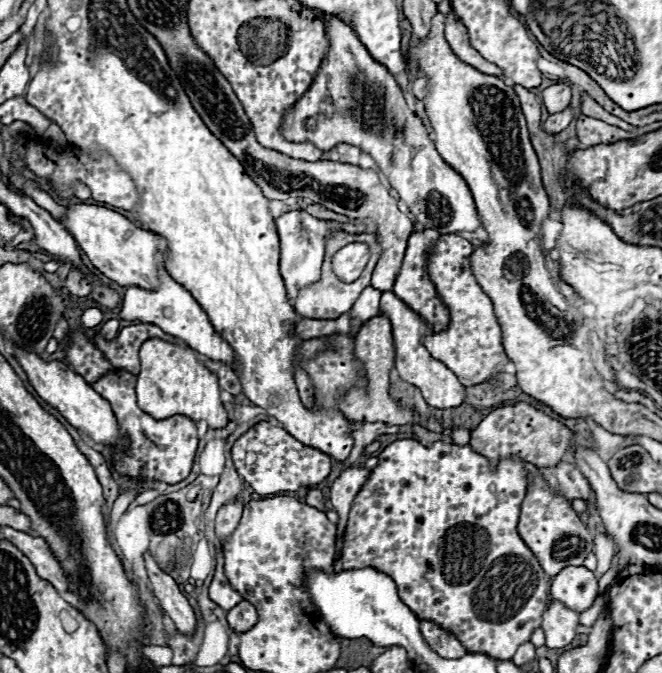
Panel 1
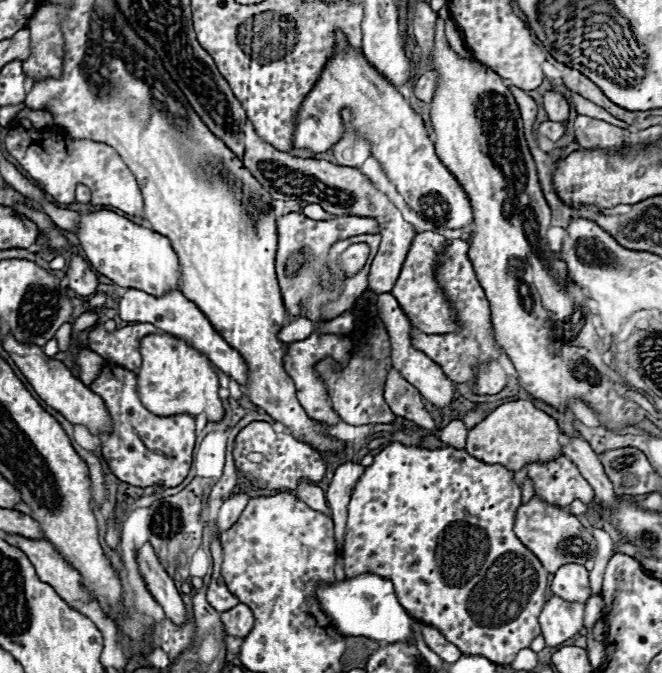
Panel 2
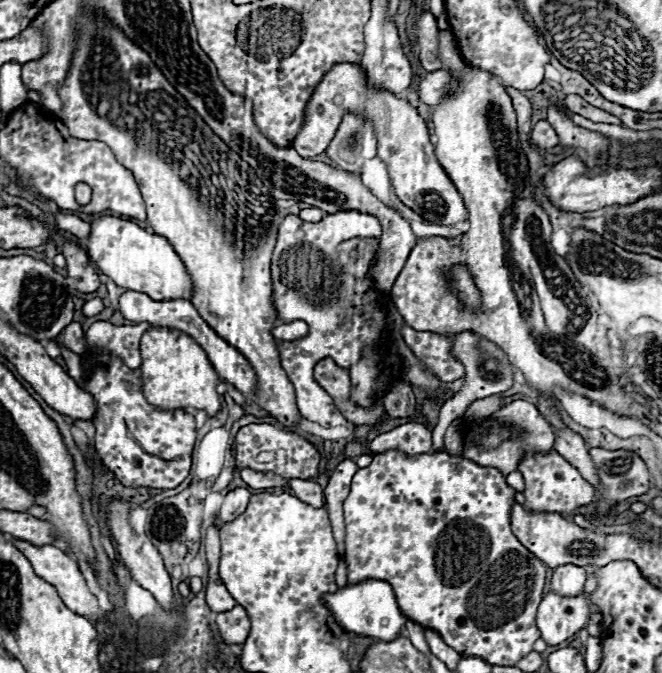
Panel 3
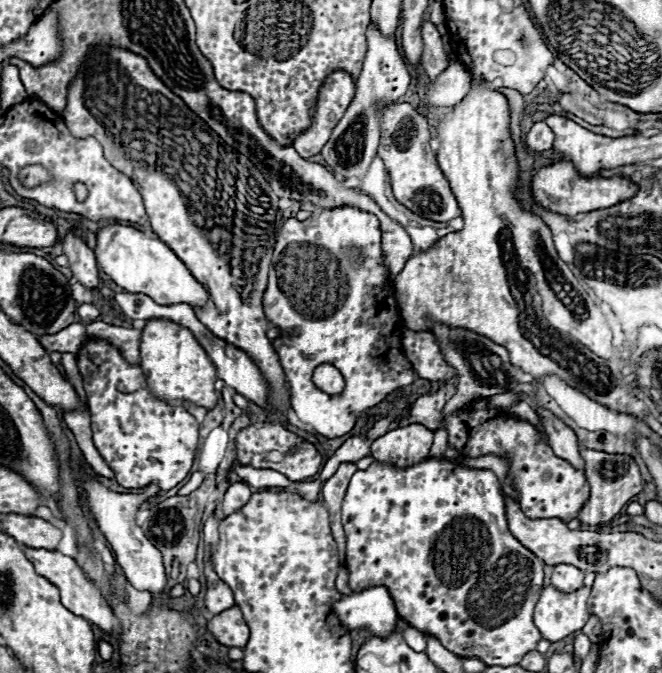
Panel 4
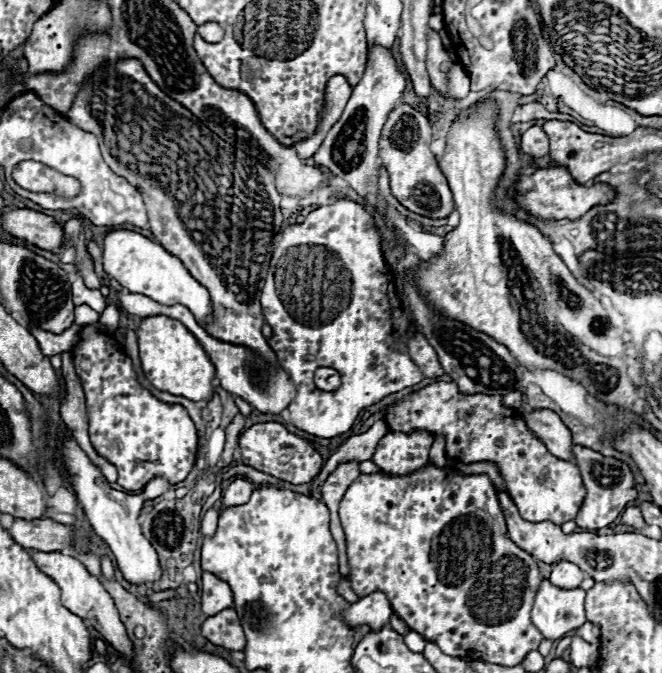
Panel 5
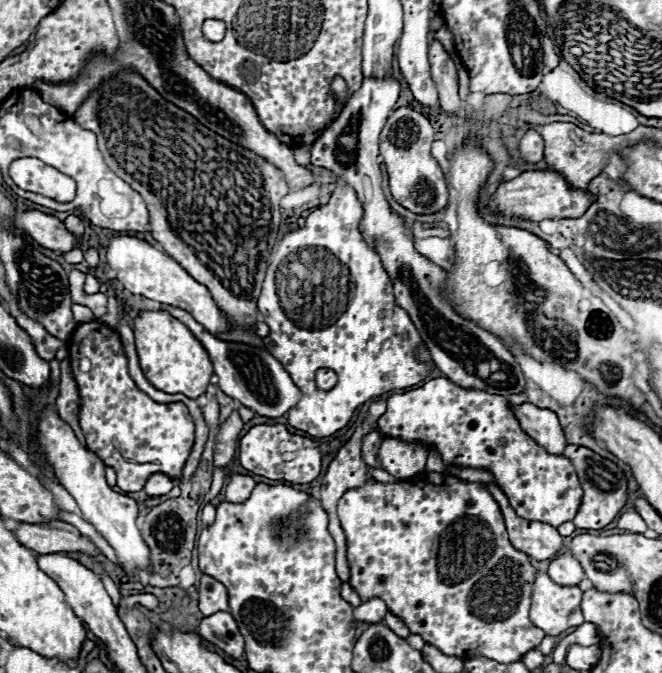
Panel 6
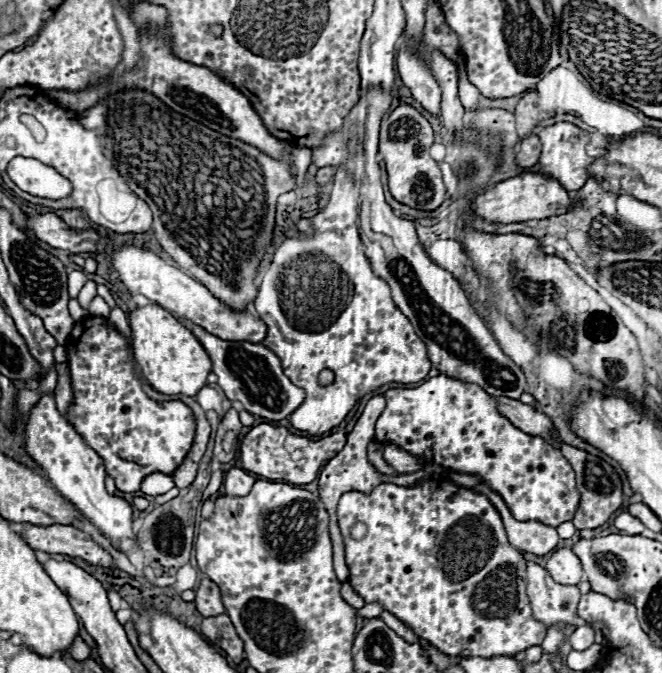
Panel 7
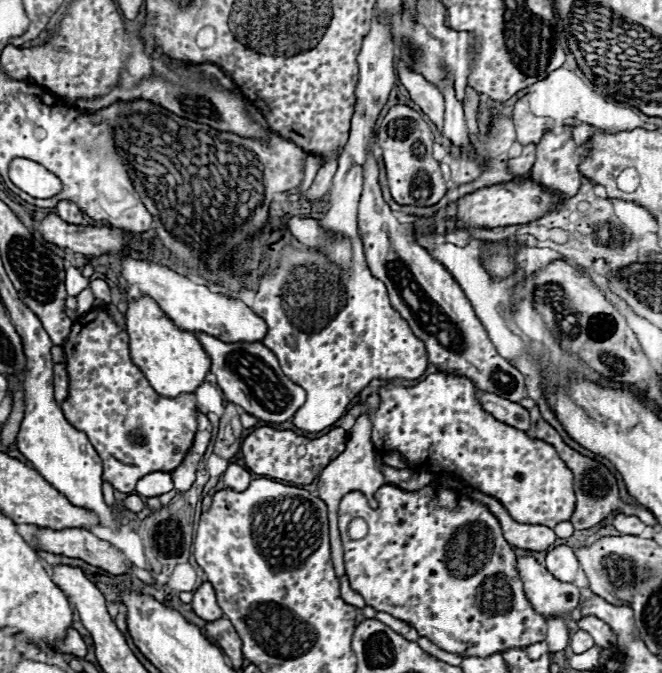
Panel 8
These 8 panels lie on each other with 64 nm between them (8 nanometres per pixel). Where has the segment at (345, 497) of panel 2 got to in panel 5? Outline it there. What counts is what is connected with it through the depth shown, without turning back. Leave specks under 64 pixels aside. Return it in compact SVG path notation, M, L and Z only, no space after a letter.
M344 462L340 464L330 476L328 480L322 484L322 502L328 506L330 510L330 532L338 544L338 558L340 558L340 574L348 576L348 560L346 560L346 540L344 540L344 532L338 520L338 504L344 496L344 492L348 490L348 486L360 476L358 470L358 462Z

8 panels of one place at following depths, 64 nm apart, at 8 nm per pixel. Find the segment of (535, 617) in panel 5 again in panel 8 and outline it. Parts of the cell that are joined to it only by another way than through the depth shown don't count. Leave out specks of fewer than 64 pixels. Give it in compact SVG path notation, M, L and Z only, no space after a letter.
M518 558L520 578L524 582L524 592L538 614L544 618L568 616L580 602L580 590L574 584L556 580L542 564L534 558Z

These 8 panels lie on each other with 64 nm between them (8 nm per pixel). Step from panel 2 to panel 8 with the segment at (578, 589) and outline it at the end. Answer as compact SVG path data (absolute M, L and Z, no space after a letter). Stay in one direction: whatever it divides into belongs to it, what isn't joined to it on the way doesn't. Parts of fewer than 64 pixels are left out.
M558 546L548 552L546 568L560 582L574 582L580 564L570 546Z

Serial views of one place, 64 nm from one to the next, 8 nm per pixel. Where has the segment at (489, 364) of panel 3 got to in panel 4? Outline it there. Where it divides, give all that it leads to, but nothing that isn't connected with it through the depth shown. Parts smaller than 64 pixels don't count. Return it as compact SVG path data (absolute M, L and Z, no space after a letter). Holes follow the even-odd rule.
M434 326L430 332L438 338L444 360L458 370L458 388L456 388L456 394L444 406L442 410L444 416L462 410L462 406L470 404L476 398L488 398L494 394L510 392L518 384L516 382L518 368L510 364L508 352L502 346L494 344L490 338L484 338L482 334L476 334L470 330L456 330L450 326ZM440 426L436 432L434 432L434 444L430 448L430 456L436 456L436 458L442 458L444 452L446 452L446 446L448 446L448 432L444 426Z

